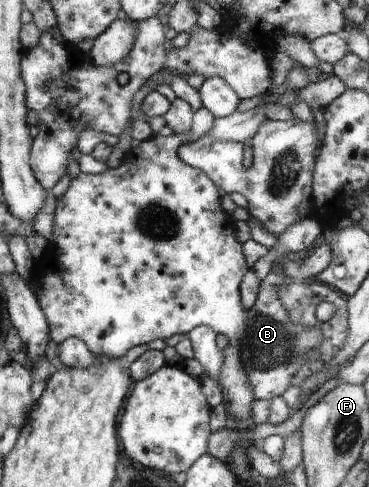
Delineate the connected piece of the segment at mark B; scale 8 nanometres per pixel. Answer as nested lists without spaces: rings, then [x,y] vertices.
[[[288,257],[279,258],[273,264],[268,276],[261,280],[256,302],[252,308],[246,311],[247,324],[244,327],[244,336],[238,342],[240,362],[244,366],[256,399],[269,401],[277,396],[283,396],[291,386],[298,368],[303,366],[304,352],[318,348],[324,340],[322,330],[318,326],[304,328],[304,326],[292,322],[287,309],[280,302],[279,293],[286,282],[286,276],[284,276],[286,272],[284,272],[282,264],[286,264],[288,261]]]

